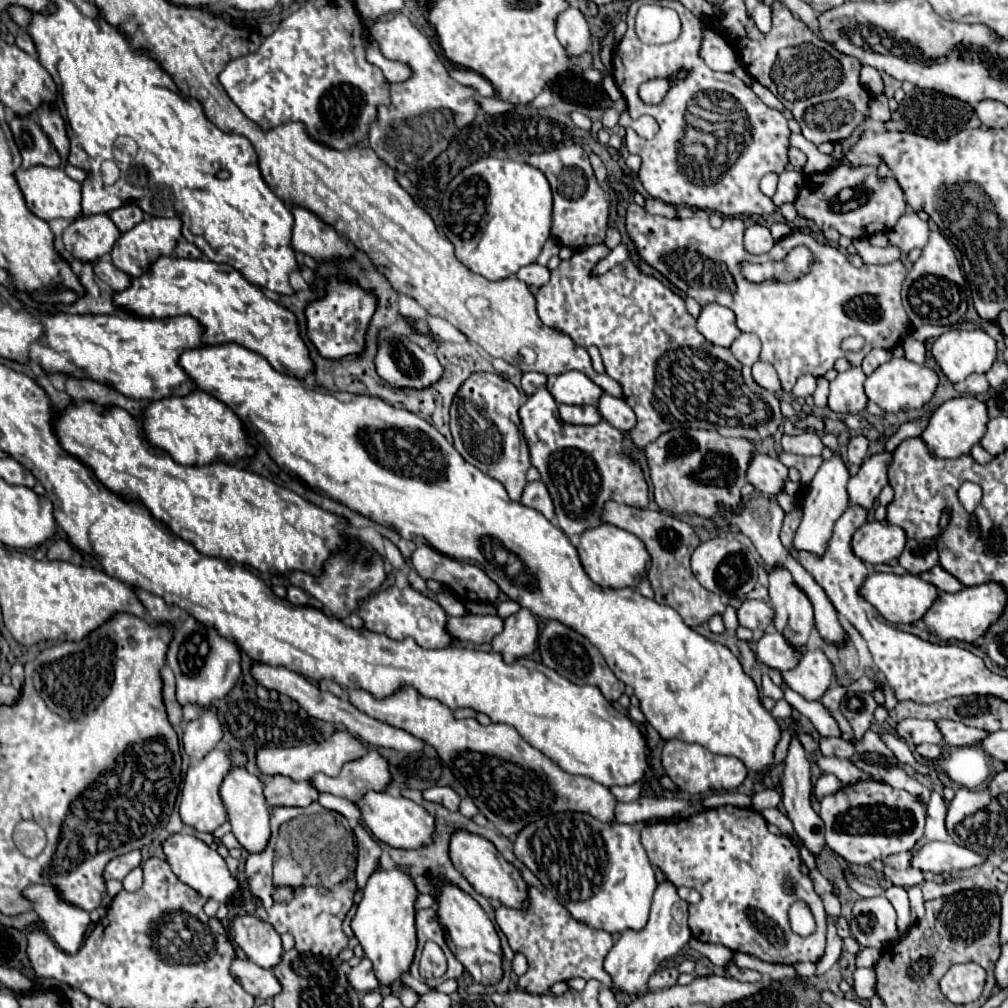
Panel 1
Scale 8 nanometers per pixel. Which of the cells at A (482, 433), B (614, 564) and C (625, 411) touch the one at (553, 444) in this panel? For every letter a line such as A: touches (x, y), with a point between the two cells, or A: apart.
A: touches (519, 417)
B: touches (589, 527)
C: touches (612, 425)

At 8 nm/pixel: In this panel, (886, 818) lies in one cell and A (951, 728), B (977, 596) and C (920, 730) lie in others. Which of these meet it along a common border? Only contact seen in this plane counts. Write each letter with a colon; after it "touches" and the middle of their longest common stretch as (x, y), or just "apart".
A: apart
B: apart
C: apart

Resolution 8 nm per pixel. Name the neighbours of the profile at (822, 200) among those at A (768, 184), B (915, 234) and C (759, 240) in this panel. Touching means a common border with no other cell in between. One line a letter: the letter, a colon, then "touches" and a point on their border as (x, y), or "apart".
A: apart
B: touches (899, 220)
C: apart

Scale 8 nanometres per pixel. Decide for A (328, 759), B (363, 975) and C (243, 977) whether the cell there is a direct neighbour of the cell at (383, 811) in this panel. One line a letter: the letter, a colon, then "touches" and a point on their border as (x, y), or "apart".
A: apart
B: apart
C: apart

